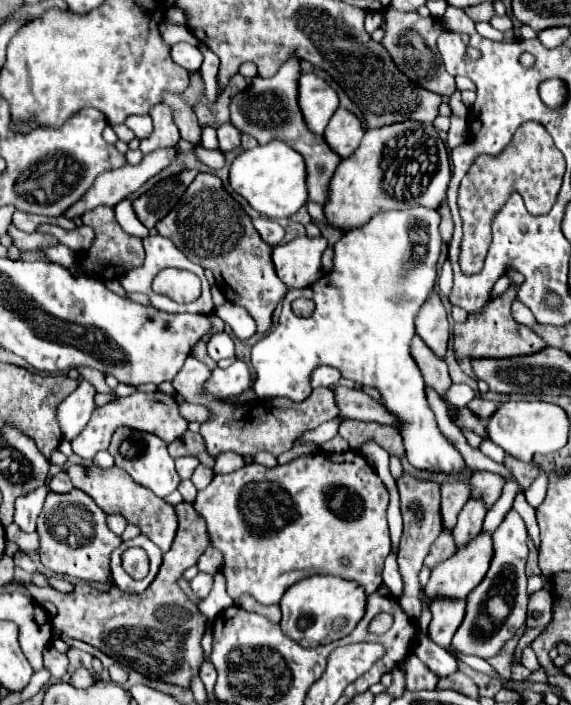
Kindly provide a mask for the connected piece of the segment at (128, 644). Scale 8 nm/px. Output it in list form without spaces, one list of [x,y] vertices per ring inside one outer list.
[[[180,502],[176,512],[180,526],[174,544],[164,554],[164,562],[156,580],[142,594],[122,592],[118,586],[112,586],[108,592],[100,592],[84,584],[76,586],[72,594],[64,594],[54,588],[30,586],[30,596],[36,602],[50,600],[58,606],[58,616],[52,620],[52,626],[60,634],[100,648],[122,666],[132,668],[146,678],[188,688],[190,678],[198,674],[198,668],[204,660],[200,640],[206,630],[206,618],[198,606],[180,590],[178,580],[184,570],[194,566],[206,552],[210,546],[210,536],[206,530],[206,520],[194,510],[192,504]]]

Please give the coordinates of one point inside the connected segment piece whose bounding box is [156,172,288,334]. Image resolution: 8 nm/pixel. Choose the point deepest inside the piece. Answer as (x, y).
(208, 225)

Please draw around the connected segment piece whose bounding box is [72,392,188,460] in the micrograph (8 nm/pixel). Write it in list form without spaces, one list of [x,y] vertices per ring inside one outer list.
[[[134,392],[132,396],[118,398],[116,402],[110,402],[106,406],[96,408],[90,422],[86,424],[86,430],[82,430],[82,434],[78,434],[78,438],[72,442],[72,450],[84,460],[92,460],[96,456],[96,452],[108,450],[114,430],[118,426],[122,426],[124,420],[132,420],[132,430],[142,430],[142,432],[156,434],[166,444],[178,440],[188,430],[188,422],[178,414],[178,402],[174,400],[174,396],[168,396],[168,394],[162,394],[162,392],[152,392],[152,394]]]

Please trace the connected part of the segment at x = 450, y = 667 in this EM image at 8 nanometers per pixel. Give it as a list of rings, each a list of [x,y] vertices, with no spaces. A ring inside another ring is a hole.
[[[423,587],[420,589],[419,599],[422,602],[422,614],[418,620],[418,644],[414,649],[414,653],[426,666],[430,666],[432,672],[436,672],[440,676],[448,676],[448,674],[458,670],[456,658],[452,654],[444,652],[444,648],[440,648],[438,644],[430,642],[430,638],[427,635],[427,627],[432,615],[429,608],[425,605]]]

